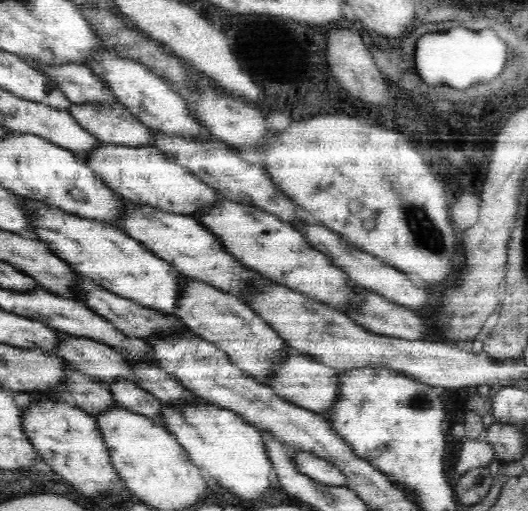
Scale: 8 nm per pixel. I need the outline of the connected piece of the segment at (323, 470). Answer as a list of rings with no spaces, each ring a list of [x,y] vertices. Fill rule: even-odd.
[[[294,450],[293,456],[296,469],[312,480],[330,486],[346,486],[346,475],[331,462],[303,450]]]

